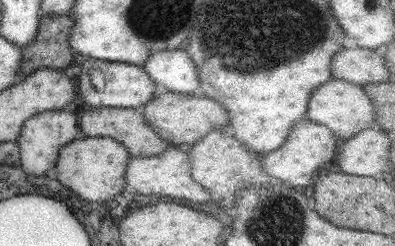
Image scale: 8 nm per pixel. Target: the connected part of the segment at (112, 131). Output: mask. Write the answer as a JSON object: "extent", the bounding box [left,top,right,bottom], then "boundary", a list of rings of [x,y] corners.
{"extent":[78,106,169,157],"boundary":[[[85,106],[83,114],[79,117],[78,129],[87,137],[109,137],[125,145],[127,153],[131,156],[149,157],[156,156],[167,147],[169,143],[163,141],[155,131],[146,123],[142,107],[136,108],[112,108],[105,106]]]}

